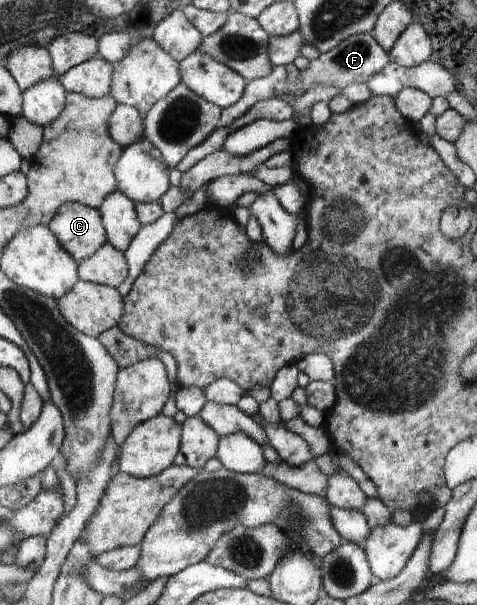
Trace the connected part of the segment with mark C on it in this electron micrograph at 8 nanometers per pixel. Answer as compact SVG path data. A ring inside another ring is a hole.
M81 203L64 204L48 226L78 264L94 257L108 243L101 210Z

